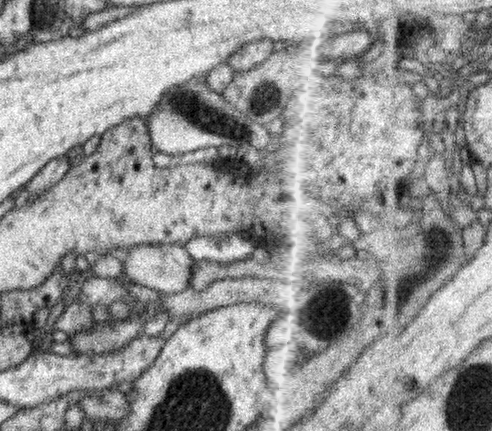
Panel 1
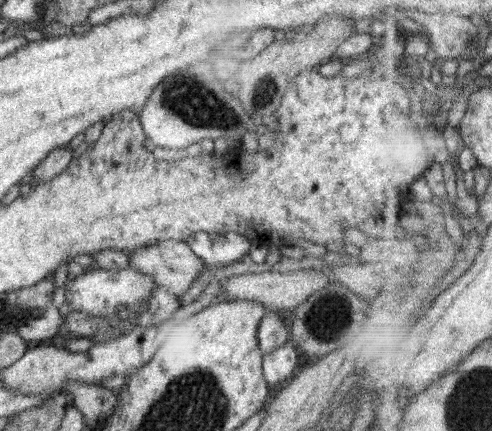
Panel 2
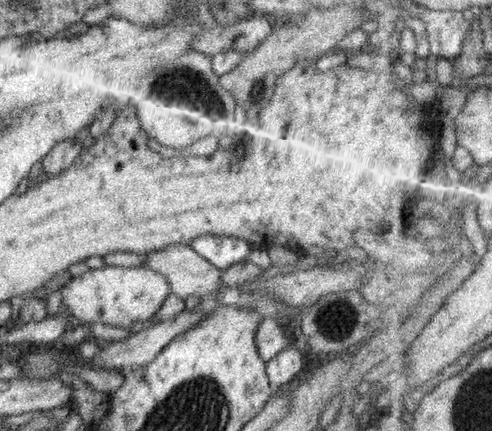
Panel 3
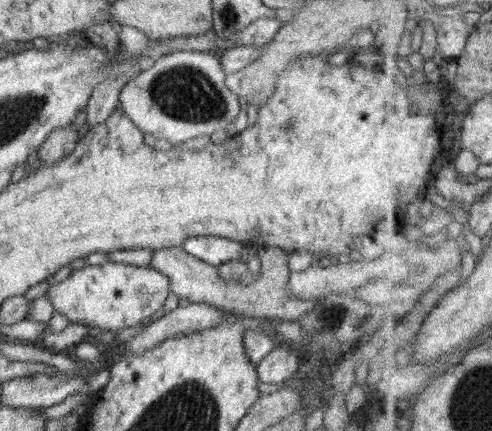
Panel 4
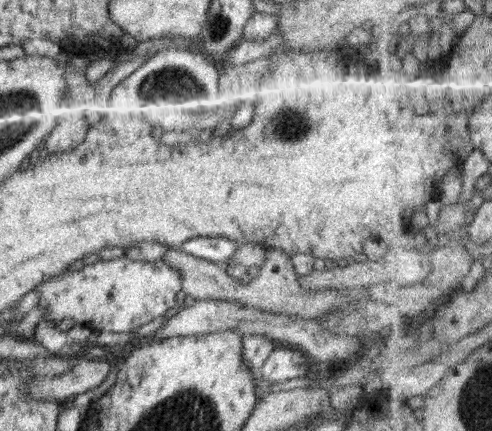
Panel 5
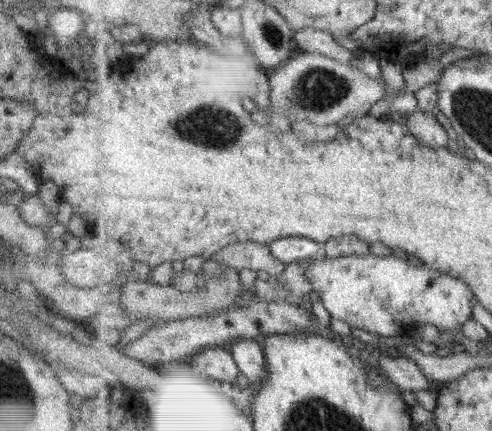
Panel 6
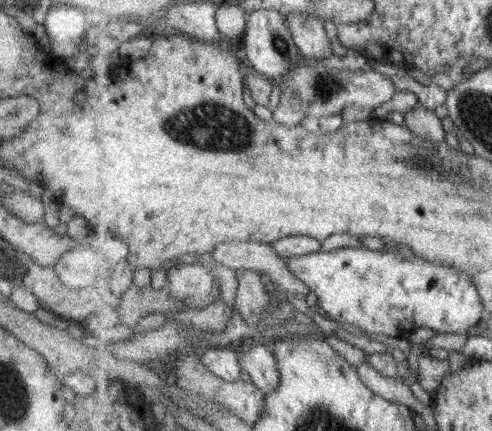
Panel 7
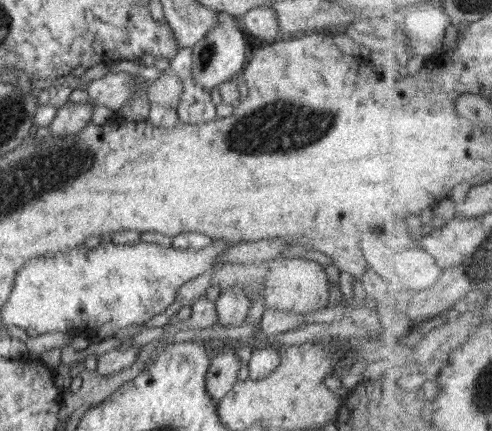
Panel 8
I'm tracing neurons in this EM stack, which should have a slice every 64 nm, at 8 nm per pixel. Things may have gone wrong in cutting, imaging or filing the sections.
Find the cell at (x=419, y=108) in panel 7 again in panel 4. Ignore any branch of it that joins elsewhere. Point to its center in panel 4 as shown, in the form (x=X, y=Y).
(x=59, y=145)

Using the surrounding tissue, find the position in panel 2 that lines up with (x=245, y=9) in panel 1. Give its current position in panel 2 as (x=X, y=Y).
(x=246, y=4)

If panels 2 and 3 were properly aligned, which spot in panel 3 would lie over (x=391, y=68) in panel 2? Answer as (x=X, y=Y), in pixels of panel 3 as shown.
(x=385, y=67)

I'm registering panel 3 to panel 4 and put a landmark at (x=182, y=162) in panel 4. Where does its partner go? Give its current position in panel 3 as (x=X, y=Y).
(x=188, y=163)

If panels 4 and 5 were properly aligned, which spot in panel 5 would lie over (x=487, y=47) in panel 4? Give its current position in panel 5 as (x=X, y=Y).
(x=481, y=48)

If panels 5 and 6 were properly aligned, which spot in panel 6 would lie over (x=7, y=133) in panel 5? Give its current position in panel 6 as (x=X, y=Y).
(x=490, y=136)

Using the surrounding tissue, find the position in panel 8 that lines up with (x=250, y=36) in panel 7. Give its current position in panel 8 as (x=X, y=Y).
(x=241, y=36)

